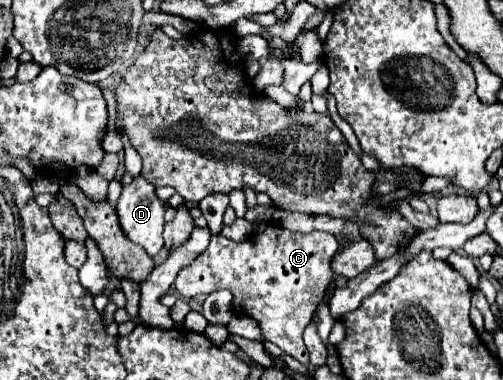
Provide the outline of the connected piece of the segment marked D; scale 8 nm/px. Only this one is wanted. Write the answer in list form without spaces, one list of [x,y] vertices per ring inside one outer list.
[[[137,176],[129,186],[123,188],[123,194],[121,194],[115,210],[119,216],[119,224],[131,242],[143,246],[149,256],[155,256],[161,252],[161,248],[163,248],[163,224],[165,224],[163,212],[165,210],[163,210],[163,202],[159,202],[159,198],[155,194],[153,184],[149,184],[143,176]]]

